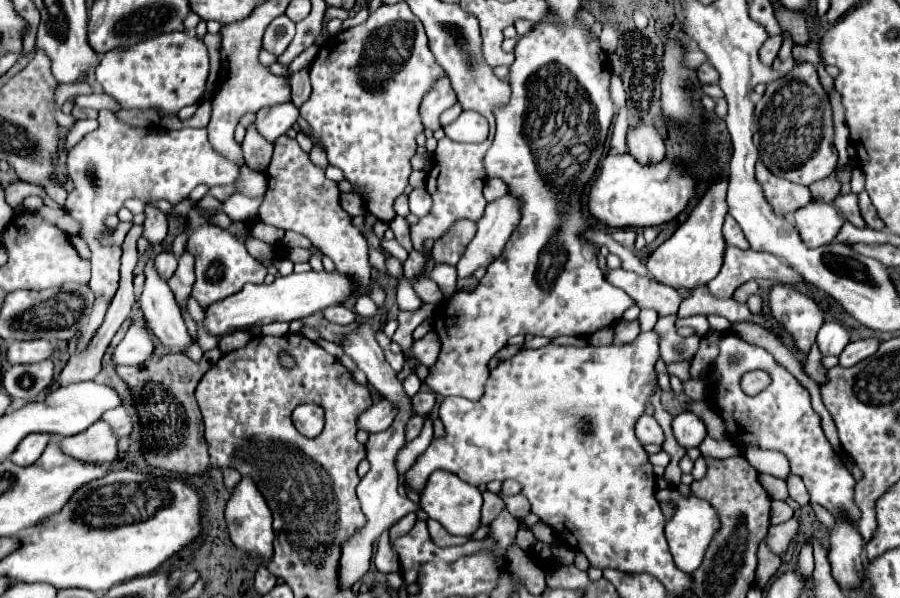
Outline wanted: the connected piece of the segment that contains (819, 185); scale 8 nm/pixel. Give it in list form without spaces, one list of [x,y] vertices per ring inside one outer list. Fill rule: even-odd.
[[[834,174],[828,176],[828,178],[824,178],[824,180],[818,180],[818,182],[814,182],[810,186],[812,196],[816,196],[816,200],[824,203],[831,203],[840,193],[840,189],[841,184],[836,182],[836,176]]]

